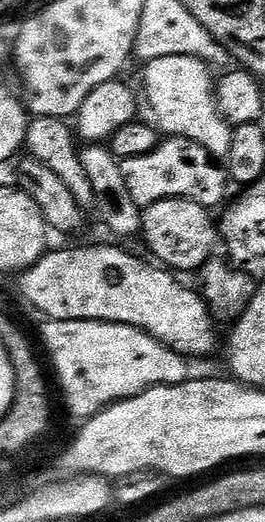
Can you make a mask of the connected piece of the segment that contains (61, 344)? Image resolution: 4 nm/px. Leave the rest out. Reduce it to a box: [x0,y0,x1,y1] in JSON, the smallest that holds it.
[43,319,188,418]

